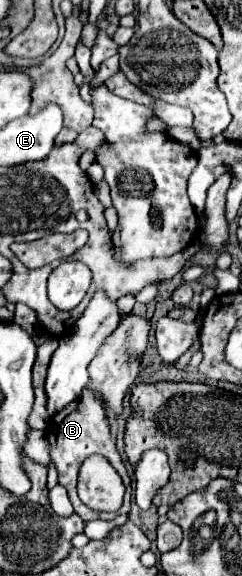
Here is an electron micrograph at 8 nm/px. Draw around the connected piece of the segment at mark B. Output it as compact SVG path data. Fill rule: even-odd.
M84 391L76 401L72 401L68 407L64 407L56 417L52 417L48 421L48 427L46 427L46 439L50 441L52 445L52 461L58 469L58 481L60 485L64 485L68 489L68 495L70 495L70 501L74 507L74 511L82 517L82 521L94 521L94 519L104 519L104 521L112 521L120 515L126 515L129 513L132 501L132 487L131 479L126 473L126 467L122 463L122 457L116 449L116 439L112 439L112 429L106 421L106 411L104 407L96 401L96 397L92 395L92 391ZM94 453L100 453L104 457L108 457L108 461L114 465L114 469L120 473L124 485L126 485L126 497L124 497L124 505L120 507L118 513L100 513L100 511L92 511L90 507L86 507L82 501L80 501L77 494L77 478L78 469L82 465L82 461Z

